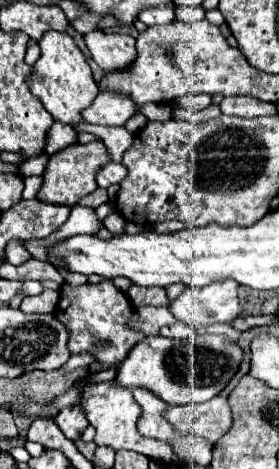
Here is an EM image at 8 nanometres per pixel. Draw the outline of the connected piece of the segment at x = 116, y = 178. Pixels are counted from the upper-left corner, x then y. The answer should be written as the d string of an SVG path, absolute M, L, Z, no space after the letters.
M108 162L106 166L102 166L96 174L96 184L100 188L108 188L110 184L116 184L116 182L122 182L126 178L126 168L122 164L114 164L114 162Z

